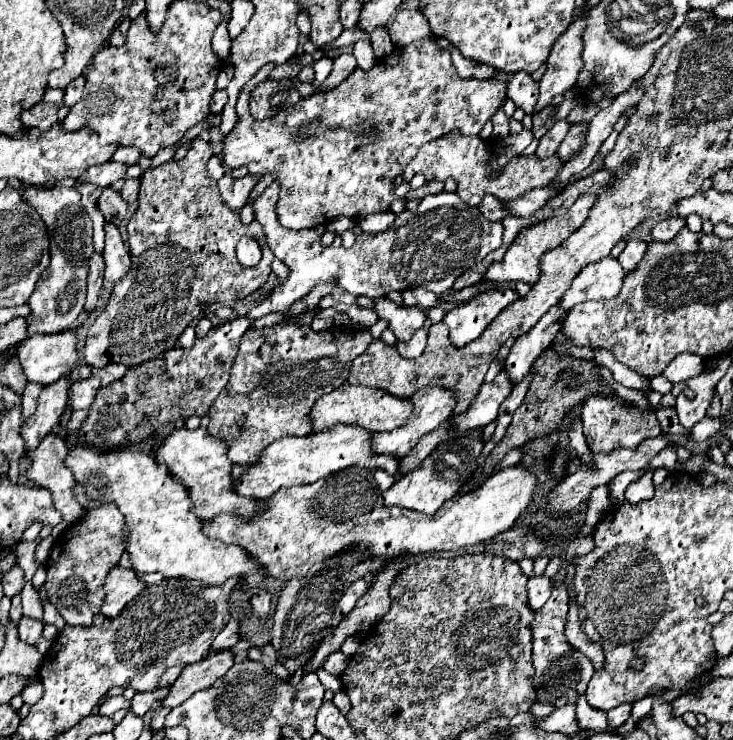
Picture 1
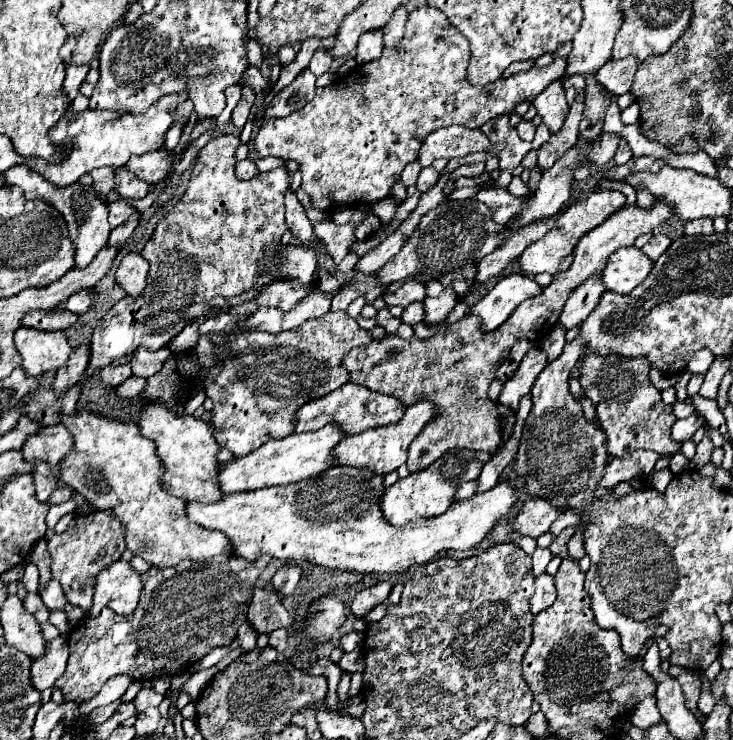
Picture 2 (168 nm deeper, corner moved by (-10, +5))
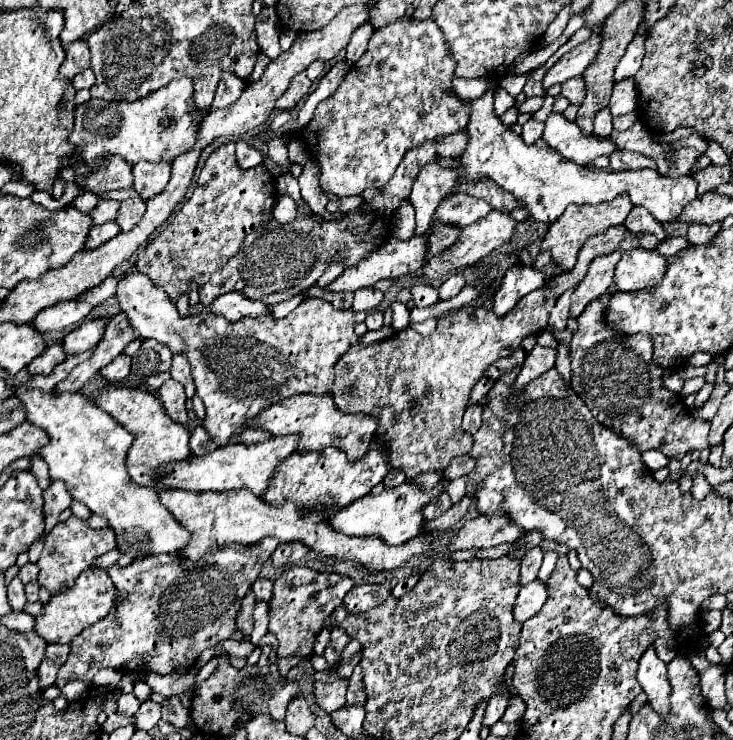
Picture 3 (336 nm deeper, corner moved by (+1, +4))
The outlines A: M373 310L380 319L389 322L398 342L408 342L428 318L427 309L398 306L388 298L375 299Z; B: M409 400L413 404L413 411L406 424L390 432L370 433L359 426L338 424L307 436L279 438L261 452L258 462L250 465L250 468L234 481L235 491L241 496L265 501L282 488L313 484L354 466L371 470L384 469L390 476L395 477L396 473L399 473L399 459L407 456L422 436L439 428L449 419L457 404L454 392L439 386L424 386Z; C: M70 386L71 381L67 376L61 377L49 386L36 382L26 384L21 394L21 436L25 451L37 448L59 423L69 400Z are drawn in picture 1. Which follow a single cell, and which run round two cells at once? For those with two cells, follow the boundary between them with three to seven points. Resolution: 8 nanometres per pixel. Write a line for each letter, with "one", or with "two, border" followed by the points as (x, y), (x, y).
A: one
B: two, border (372, 433), (370, 449), (375, 454), (388, 454), (399, 458)
C: two, border (44, 386), (39, 392), (34, 412), (22, 425)

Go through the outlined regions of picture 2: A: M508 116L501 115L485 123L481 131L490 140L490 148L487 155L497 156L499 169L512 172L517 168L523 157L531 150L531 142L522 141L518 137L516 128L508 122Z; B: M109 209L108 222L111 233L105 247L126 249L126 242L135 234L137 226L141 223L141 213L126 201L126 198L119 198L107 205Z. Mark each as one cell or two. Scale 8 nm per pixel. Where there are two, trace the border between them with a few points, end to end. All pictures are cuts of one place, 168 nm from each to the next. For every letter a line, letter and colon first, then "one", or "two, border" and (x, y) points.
A: one
B: two, border (138, 212), (135, 212), (111, 229)

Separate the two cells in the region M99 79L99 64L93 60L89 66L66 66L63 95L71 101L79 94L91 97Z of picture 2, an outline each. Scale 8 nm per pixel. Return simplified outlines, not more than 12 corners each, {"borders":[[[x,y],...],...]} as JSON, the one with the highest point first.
{"borders":[[[96,60],[79,87],[79,94],[91,97],[98,79]],[[90,65],[66,66],[63,95],[70,103]]]}

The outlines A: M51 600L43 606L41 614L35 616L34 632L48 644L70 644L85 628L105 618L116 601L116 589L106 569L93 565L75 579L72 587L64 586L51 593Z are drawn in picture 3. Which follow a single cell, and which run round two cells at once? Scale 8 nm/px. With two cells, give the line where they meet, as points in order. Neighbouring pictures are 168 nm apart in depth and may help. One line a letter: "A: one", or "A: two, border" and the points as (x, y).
A: one

